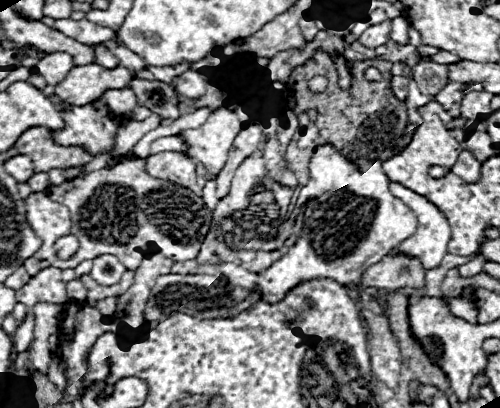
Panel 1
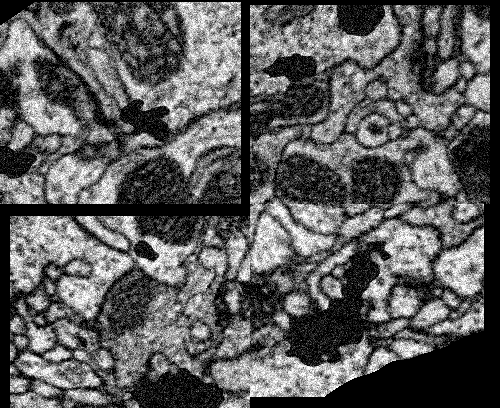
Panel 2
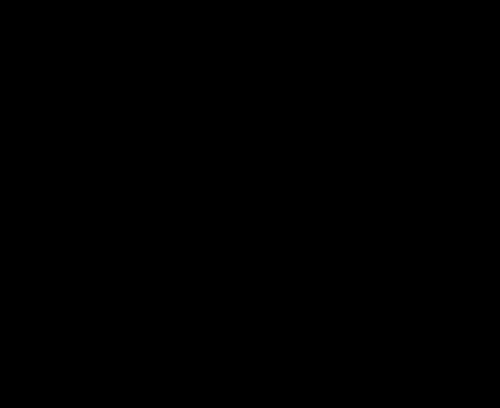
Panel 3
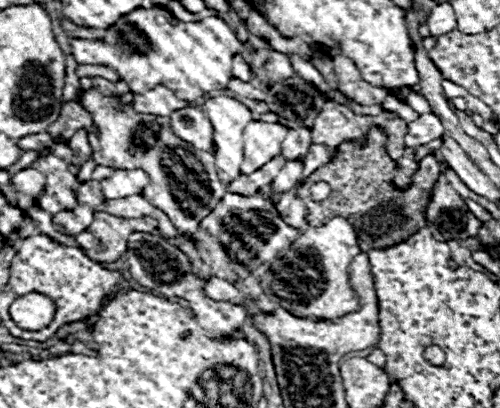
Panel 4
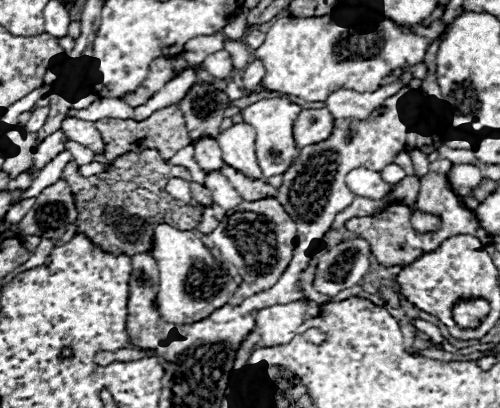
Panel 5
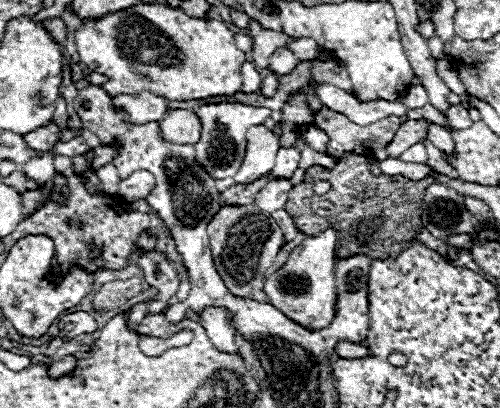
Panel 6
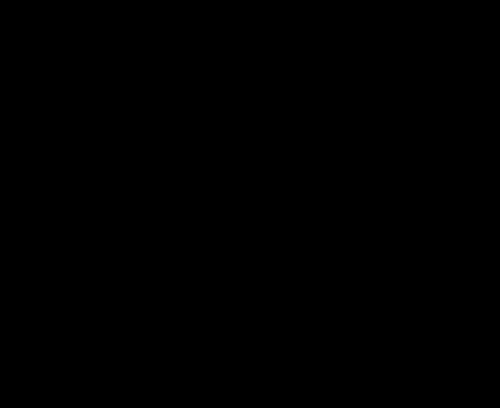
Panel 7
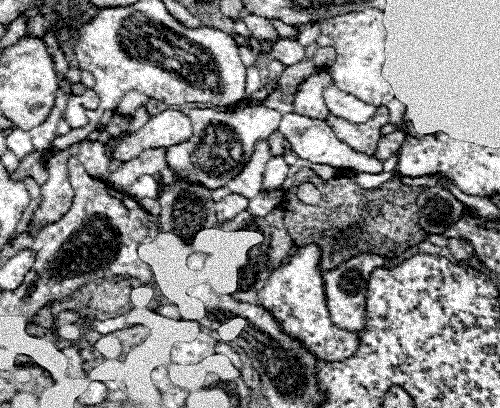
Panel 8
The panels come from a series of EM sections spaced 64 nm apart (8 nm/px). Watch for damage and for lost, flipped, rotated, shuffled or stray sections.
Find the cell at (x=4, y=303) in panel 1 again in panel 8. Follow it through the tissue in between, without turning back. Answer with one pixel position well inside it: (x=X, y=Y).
(x=18, y=141)

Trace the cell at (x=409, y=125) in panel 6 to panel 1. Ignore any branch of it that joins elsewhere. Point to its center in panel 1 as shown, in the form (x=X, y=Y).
(x=374, y=37)

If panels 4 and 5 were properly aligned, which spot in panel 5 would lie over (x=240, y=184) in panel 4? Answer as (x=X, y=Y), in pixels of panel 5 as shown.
(x=259, y=184)

